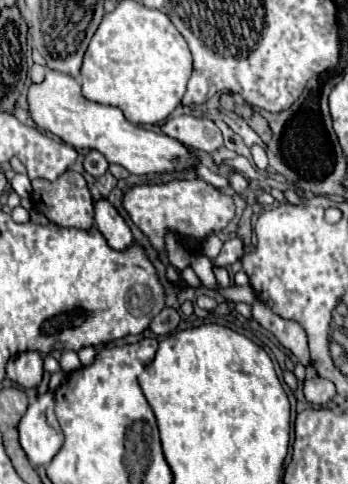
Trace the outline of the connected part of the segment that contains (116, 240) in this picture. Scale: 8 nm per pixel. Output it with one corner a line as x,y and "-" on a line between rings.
107,199
95,203
95,221
97,221
97,229
103,233
111,249
127,251
133,245
131,229

